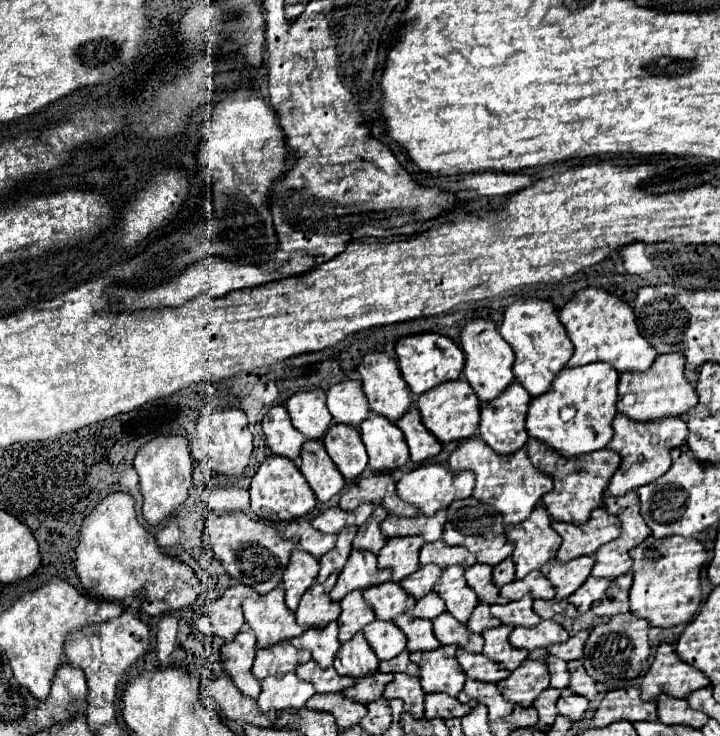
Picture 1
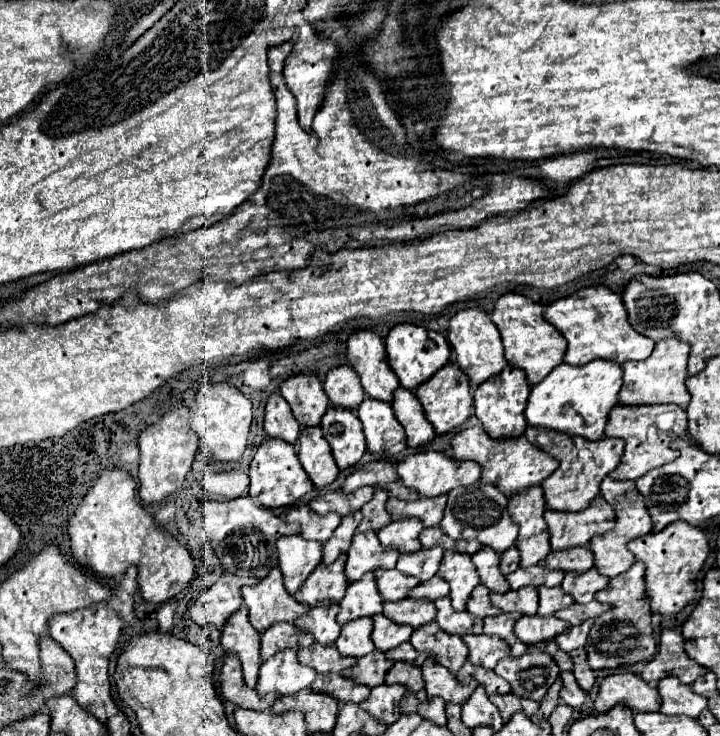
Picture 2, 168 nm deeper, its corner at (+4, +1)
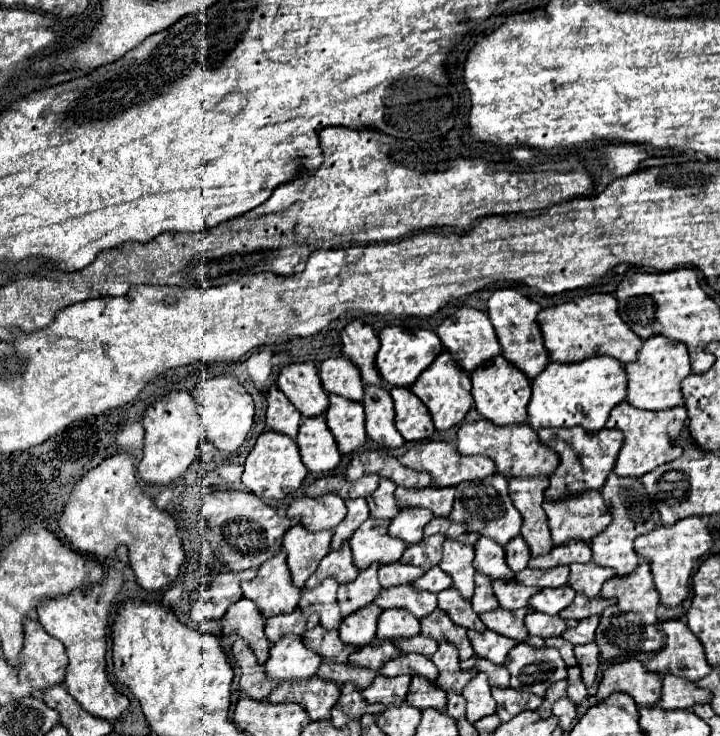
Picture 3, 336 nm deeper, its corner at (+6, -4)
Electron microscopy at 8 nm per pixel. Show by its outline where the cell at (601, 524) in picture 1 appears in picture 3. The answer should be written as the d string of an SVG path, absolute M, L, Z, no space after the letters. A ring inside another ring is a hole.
M600 491L564 497L564 501L544 501L544 511L548 515L554 545L562 545L570 539L590 541L612 521Z

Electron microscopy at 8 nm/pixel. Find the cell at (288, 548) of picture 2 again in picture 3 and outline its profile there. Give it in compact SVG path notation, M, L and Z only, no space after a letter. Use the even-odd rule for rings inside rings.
M300 523L288 529L282 547L288 553L288 567L296 587L304 587L304 581L316 571L322 557L330 551L334 533L308 533Z

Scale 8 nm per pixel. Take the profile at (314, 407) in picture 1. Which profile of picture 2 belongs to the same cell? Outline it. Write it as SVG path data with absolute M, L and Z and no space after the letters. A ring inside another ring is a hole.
M292 376L286 382L282 382L282 386L280 386L282 398L290 404L294 418L302 426L320 426L320 418L328 410L328 398L324 394L324 388L320 388L320 384L322 382L316 376Z

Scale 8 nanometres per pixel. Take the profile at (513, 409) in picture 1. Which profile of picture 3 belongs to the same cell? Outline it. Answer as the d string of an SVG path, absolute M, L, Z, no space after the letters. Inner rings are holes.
M496 355L492 361L480 365L480 369L472 371L472 397L476 403L478 413L492 421L494 425L512 425L512 423L524 423L528 419L526 407L530 401L530 379L520 371L514 369L512 363L508 363L502 355Z

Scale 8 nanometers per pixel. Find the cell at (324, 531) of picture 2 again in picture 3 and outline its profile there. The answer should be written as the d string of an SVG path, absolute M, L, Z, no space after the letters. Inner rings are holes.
M326 493L322 497L296 497L288 507L288 517L296 517L308 531L334 529L346 515L344 499L338 493Z

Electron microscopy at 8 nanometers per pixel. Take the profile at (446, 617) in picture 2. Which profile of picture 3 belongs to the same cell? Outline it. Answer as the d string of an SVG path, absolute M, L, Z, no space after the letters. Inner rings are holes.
M454 587L444 589L442 593L438 593L438 607L444 609L456 625L462 625L466 629L484 631L484 623L472 611L470 601L464 601L464 597L460 597L460 593L456 593Z

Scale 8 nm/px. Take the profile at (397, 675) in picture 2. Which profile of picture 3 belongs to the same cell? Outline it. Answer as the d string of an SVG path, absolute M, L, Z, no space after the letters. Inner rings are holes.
M402 653L392 661L384 663L384 669L380 669L380 675L384 677L396 677L396 675L424 675L430 681L436 681L436 665L418 653Z

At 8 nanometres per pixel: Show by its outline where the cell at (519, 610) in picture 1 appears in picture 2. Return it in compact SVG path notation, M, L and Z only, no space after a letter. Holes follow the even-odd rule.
M526 586L520 590L508 590L506 594L490 592L490 600L502 612L520 612L526 616L534 616L538 608L538 592L534 586Z

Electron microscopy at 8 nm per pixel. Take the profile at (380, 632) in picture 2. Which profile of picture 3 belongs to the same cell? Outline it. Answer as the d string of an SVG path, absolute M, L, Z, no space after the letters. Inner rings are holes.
M386 609L378 619L378 637L388 641L410 639L420 633L420 621L406 609Z

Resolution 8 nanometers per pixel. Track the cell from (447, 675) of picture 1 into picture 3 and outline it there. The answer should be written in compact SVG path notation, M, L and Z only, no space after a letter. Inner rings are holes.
M436 607L432 613L428 613L428 617L424 617L424 621L420 621L420 625L422 625L422 635L434 637L436 641L440 639L452 641L460 651L460 659L470 659L474 655L466 629L460 629L456 623L452 623L442 609Z

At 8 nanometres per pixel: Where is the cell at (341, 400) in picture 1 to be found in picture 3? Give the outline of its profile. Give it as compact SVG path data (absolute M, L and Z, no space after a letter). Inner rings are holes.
M332 355L320 365L322 385L328 393L348 397L352 401L362 401L364 383L360 379L360 371L356 365L344 355Z

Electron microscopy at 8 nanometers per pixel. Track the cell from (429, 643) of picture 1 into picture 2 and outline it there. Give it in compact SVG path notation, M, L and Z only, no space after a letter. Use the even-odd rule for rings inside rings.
M404 598L398 602L384 602L382 614L400 626L412 626L416 630L434 622L436 608L432 602Z

